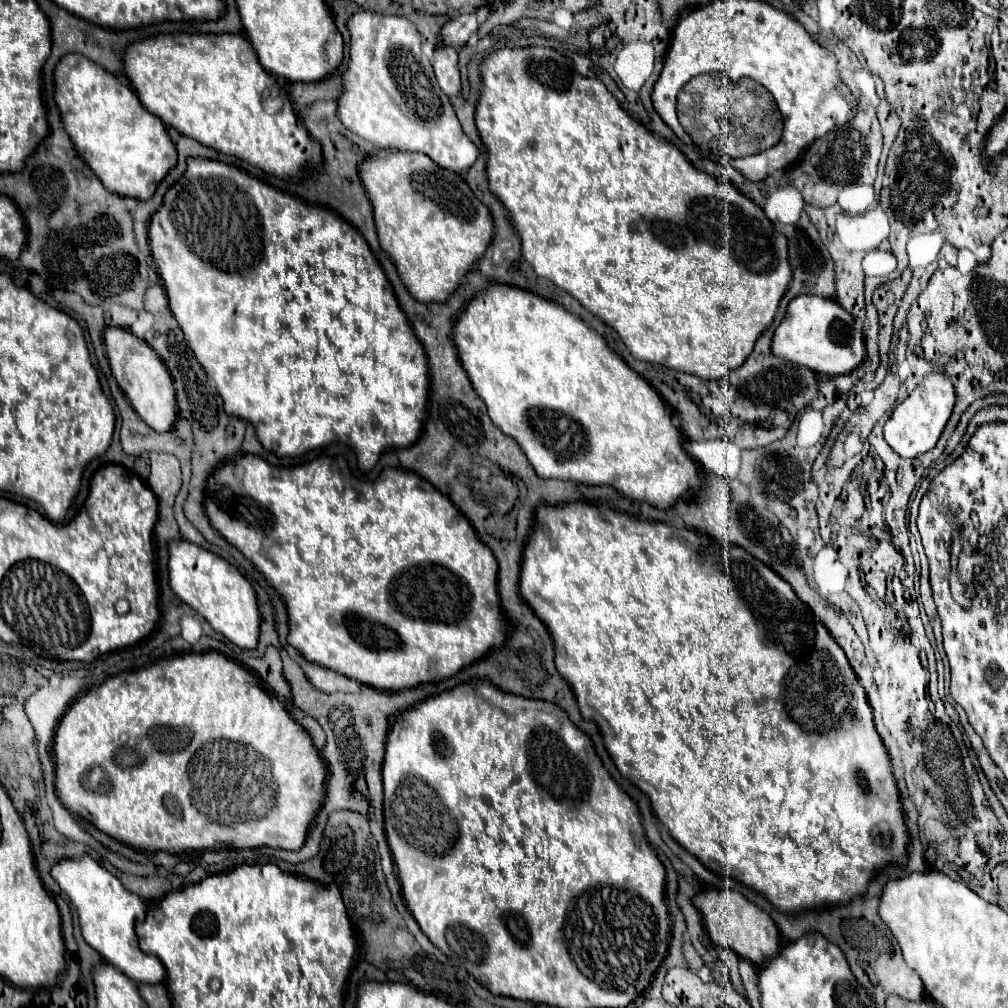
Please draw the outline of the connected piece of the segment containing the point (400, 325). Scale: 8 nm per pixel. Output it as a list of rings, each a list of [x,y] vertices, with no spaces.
[[[188,158],[186,174],[166,192],[162,208],[150,220],[148,240],[152,256],[160,268],[160,278],[170,300],[170,310],[174,312],[180,328],[186,332],[186,340],[190,340],[190,348],[196,354],[198,362],[214,380],[224,400],[226,414],[252,422],[258,440],[266,450],[274,452],[276,456],[302,456],[304,452],[314,450],[318,446],[344,442],[354,448],[358,456],[358,466],[366,472],[374,468],[384,450],[406,448],[420,438],[422,426],[428,416],[426,404],[430,394],[430,368],[426,352],[420,340],[416,338],[412,326],[408,324],[408,318],[396,300],[392,284],[388,282],[382,266],[378,264],[364,236],[336,212],[314,204],[306,204],[302,200],[298,202],[294,196],[280,192],[278,188],[238,170],[236,166],[218,160]]]

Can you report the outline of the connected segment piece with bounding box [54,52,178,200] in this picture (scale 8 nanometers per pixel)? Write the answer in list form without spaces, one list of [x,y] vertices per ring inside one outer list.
[[[78,52],[66,54],[56,66],[54,76],[56,104],[82,160],[90,164],[94,174],[112,192],[150,200],[178,160],[166,124],[142,106],[138,94],[128,84]]]

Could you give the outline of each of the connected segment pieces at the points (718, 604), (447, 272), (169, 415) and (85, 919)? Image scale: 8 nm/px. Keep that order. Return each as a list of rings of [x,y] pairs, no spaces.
[[[568,502],[568,504],[560,504],[560,506],[540,506],[534,518],[534,528],[532,534],[526,542],[526,550],[522,554],[522,570],[520,570],[520,594],[524,598],[524,602],[536,612],[536,616],[548,626],[552,638],[554,638],[554,646],[556,646],[556,668],[558,672],[568,680],[568,684],[572,684],[572,690],[576,694],[580,712],[584,718],[594,720],[604,736],[604,744],[606,750],[610,752],[618,772],[622,776],[626,776],[630,782],[634,782],[652,802],[654,814],[658,816],[658,820],[670,830],[672,838],[684,846],[692,856],[696,856],[708,870],[712,872],[720,872],[720,874],[728,874],[734,880],[750,886],[756,892],[762,892],[768,902],[782,914],[796,914],[806,910],[820,910],[823,907],[837,906],[840,904],[848,904],[854,896],[862,896],[866,894],[868,882],[872,880],[874,872],[880,870],[882,866],[894,864],[904,868],[906,866],[906,856],[908,856],[908,830],[906,830],[906,822],[904,822],[904,812],[902,812],[902,804],[900,804],[900,792],[896,786],[896,778],[892,774],[892,764],[890,764],[890,756],[888,750],[876,730],[874,724],[874,716],[872,716],[872,706],[868,702],[868,696],[864,692],[864,688],[860,686],[854,670],[848,666],[848,658],[844,654],[844,650],[836,644],[836,640],[832,638],[832,634],[828,632],[826,626],[822,626],[822,622],[812,614],[812,610],[794,594],[794,590],[790,588],[790,584],[786,580],[782,580],[774,570],[770,570],[764,562],[760,562],[758,558],[754,558],[752,554],[748,554],[744,548],[736,546],[736,544],[726,544],[726,542],[718,542],[716,538],[710,538],[708,534],[690,530],[690,528],[674,528],[670,524],[664,522],[648,522],[648,520],[640,520],[634,516],[628,516],[624,512],[612,510],[606,504],[594,502],[594,504],[584,504],[584,502]]]
[[[390,150],[388,158],[370,156],[362,162],[362,182],[370,196],[376,220],[376,232],[382,248],[394,260],[398,274],[410,294],[420,302],[444,302],[462,284],[468,270],[482,258],[494,236],[494,220],[490,210],[480,202],[466,180],[446,168],[434,164],[426,154]]]
[[[110,326],[104,332],[104,342],[108,350],[108,362],[112,368],[112,374],[120,388],[124,390],[130,404],[134,404],[134,410],[142,416],[142,420],[156,432],[168,432],[178,422],[178,406],[174,396],[174,384],[172,376],[166,370],[160,356],[140,338],[136,338],[132,332]]]
[[[82,856],[80,860],[60,860],[58,864],[52,866],[52,878],[60,884],[60,888],[68,894],[70,902],[76,906],[78,910],[78,918],[80,918],[80,928],[82,928],[82,936],[84,940],[102,954],[102,958],[106,962],[110,962],[112,966],[116,966],[118,970],[122,970],[126,976],[130,976],[132,980],[136,980],[138,984],[160,984],[166,980],[166,968],[160,962],[158,956],[154,954],[146,954],[140,950],[138,946],[138,938],[136,938],[136,922],[142,922],[148,910],[146,900],[142,900],[140,896],[132,894],[130,890],[126,890],[120,880],[116,876],[112,876],[108,870],[104,870],[94,858],[90,856]]]

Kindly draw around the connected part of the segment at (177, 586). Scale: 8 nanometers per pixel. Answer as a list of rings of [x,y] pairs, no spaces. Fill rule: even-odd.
[[[180,540],[178,544],[170,544],[168,570],[170,588],[178,594],[180,600],[184,600],[196,612],[200,612],[200,616],[204,616],[216,632],[220,632],[240,648],[256,648],[262,622],[256,592],[252,584],[230,562],[206,548]]]

